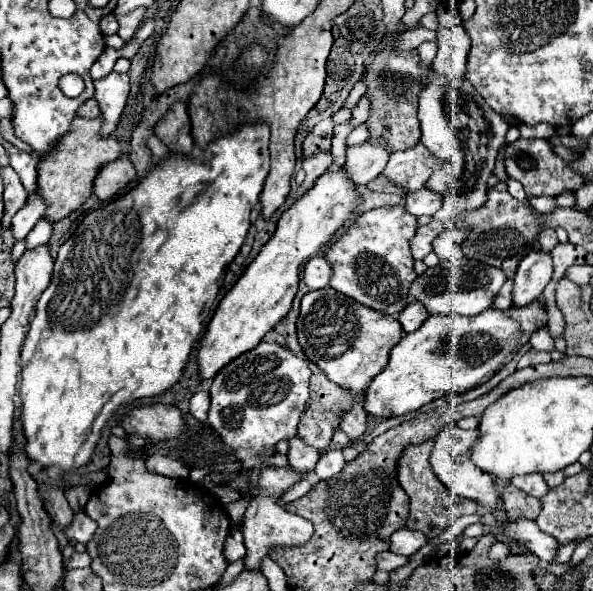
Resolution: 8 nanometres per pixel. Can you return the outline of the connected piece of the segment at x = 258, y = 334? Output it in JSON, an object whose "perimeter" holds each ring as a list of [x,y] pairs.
{"perimeter":[[[330,167],[314,187],[302,195],[288,211],[282,213],[274,237],[262,247],[258,257],[248,265],[246,273],[220,301],[204,339],[198,349],[198,369],[202,379],[212,379],[222,365],[234,357],[254,349],[272,327],[286,317],[298,291],[300,267],[332,241],[336,231],[352,217],[360,205],[358,185],[348,175],[346,167]]]}

